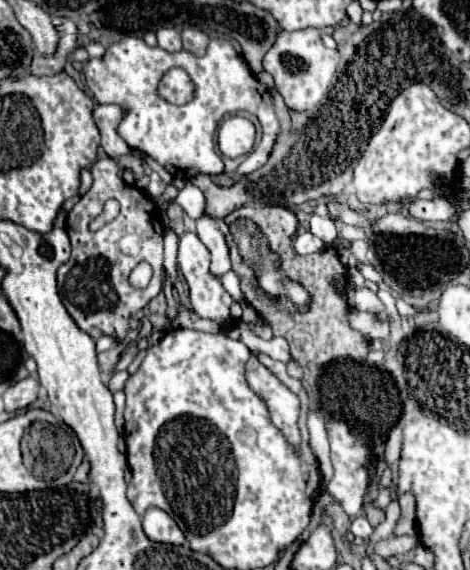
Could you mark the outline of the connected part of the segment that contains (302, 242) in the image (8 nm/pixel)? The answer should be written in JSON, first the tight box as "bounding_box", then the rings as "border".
{"bounding_box":[292,231,326,255],"border":[[[306,231],[306,233],[302,233],[302,235],[296,235],[296,237],[294,237],[294,243],[292,243],[292,247],[294,247],[294,251],[296,251],[298,255],[316,253],[316,251],[320,251],[324,245],[326,245],[326,243],[324,243],[320,237],[312,235],[310,231]]]}

